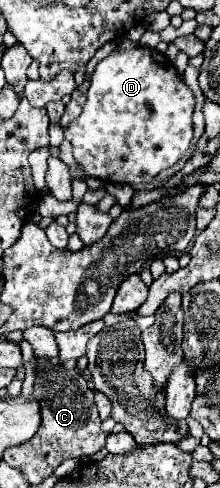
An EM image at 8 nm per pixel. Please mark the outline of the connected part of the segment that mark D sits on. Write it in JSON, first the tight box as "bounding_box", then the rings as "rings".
{"bounding_box":[64,46,196,184],"rings":[[[146,46],[116,50],[98,62],[90,80],[84,110],[64,130],[64,136],[72,142],[74,158],[84,166],[84,172],[88,176],[120,184],[142,184],[150,182],[158,172],[174,166],[188,152],[194,136],[194,104],[196,100],[192,90],[184,84],[184,80],[178,76],[176,68],[164,54]]]}

